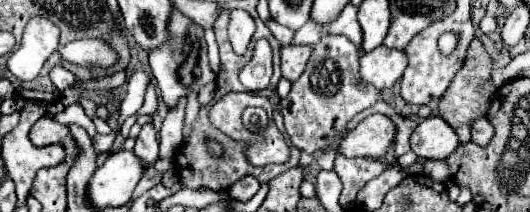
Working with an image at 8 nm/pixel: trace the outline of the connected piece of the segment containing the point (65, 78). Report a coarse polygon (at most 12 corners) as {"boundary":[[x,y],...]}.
{"boundary":[[54,67],[50,79],[60,91],[78,83],[68,69]]}

